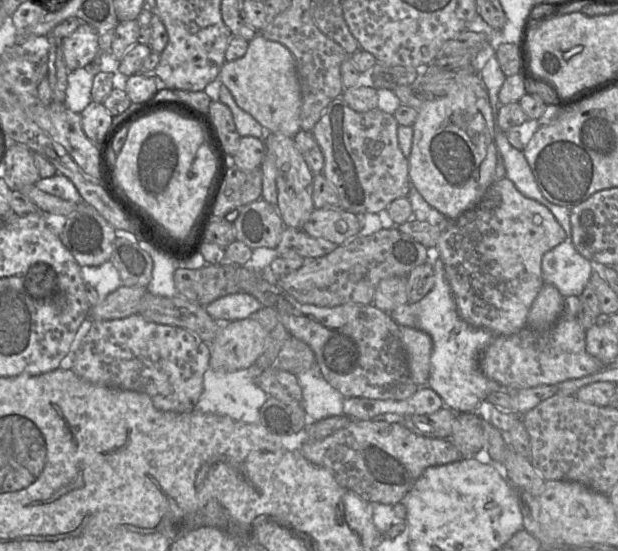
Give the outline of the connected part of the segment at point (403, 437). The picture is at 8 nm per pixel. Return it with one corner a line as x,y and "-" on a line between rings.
353,420
347,427
318,441
304,441
299,449
310,463
327,469
346,490
352,491
370,503
395,505
403,501
423,472
432,466
441,466
463,459
461,452
448,440
429,438
407,429
399,420

